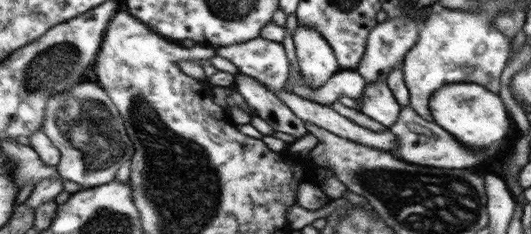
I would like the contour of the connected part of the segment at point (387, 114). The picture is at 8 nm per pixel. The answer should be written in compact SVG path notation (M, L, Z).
M386 82L366 84L360 102L361 112L379 124L392 128L397 122L401 106Z

